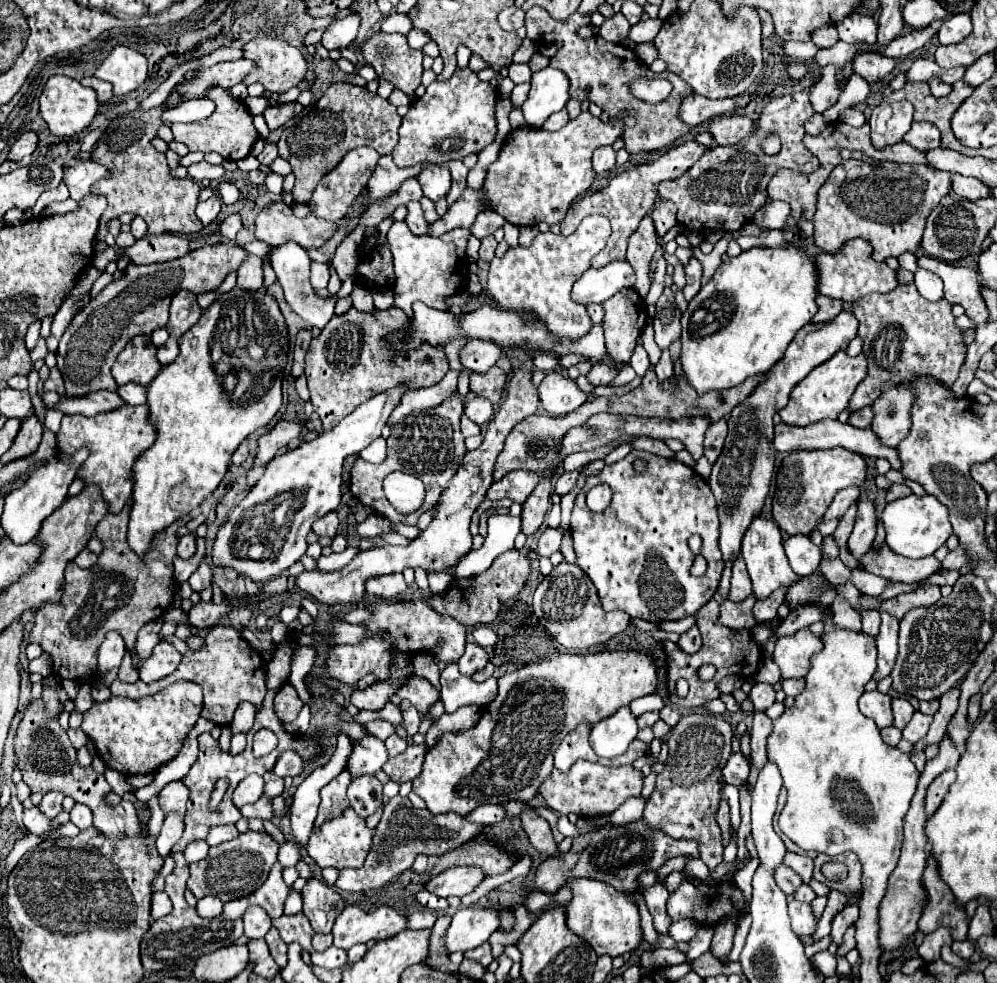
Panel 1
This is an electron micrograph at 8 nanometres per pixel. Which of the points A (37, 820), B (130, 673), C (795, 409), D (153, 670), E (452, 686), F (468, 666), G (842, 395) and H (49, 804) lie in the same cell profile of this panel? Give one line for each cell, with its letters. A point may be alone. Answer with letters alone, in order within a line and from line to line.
A
B
C G
D
E
F
H

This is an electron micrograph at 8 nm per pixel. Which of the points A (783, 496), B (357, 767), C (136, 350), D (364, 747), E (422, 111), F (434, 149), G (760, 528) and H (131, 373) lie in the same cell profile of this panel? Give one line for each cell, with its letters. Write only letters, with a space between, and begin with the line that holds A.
A
B D
C H
E F
G

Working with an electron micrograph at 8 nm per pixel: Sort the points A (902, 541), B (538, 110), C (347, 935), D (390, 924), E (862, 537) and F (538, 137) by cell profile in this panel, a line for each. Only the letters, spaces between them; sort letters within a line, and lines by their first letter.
A
B
C D
E
F

